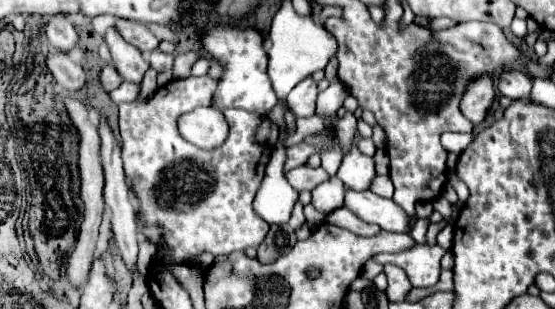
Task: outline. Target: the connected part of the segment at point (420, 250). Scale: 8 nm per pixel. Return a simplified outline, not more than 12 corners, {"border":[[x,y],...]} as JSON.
{"border":[[438,245],[378,253],[372,261],[402,267],[412,287],[440,277]]}

